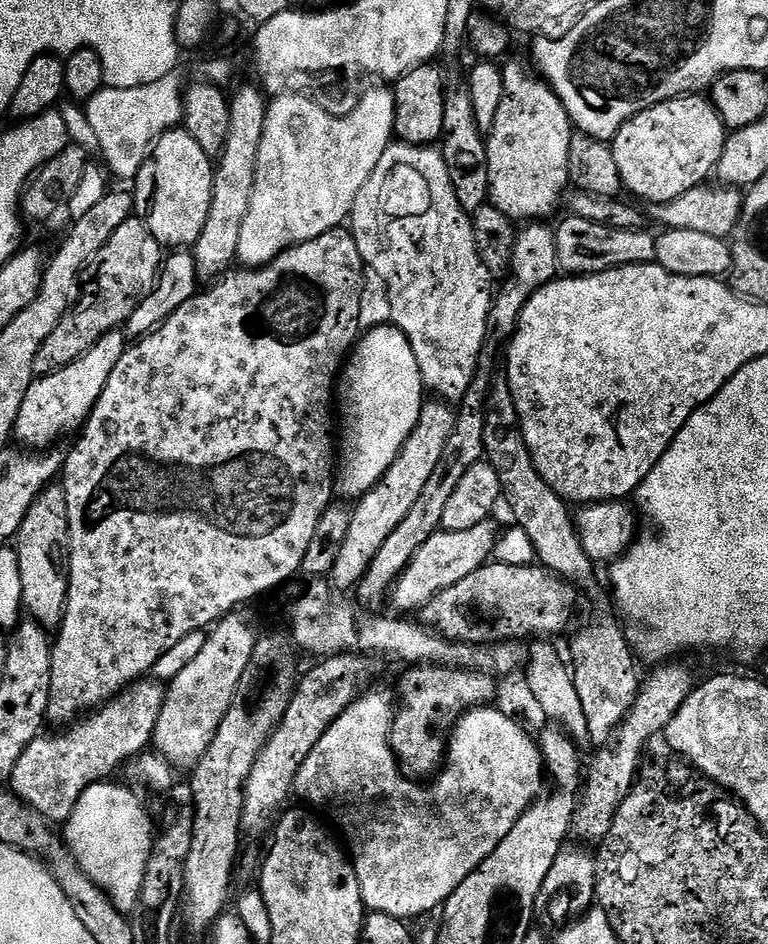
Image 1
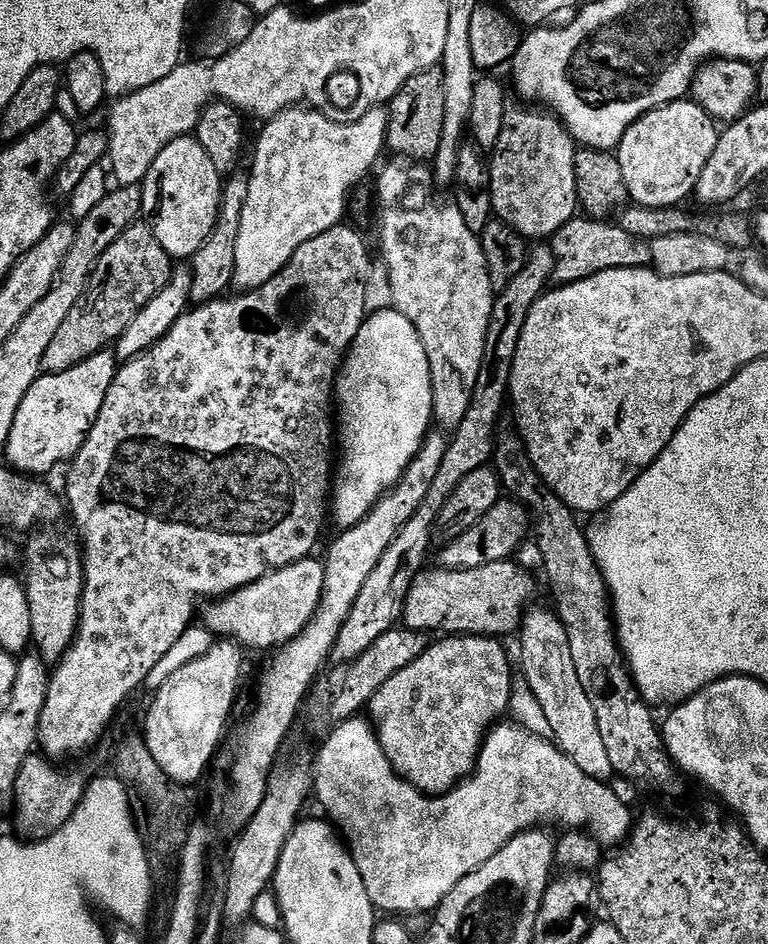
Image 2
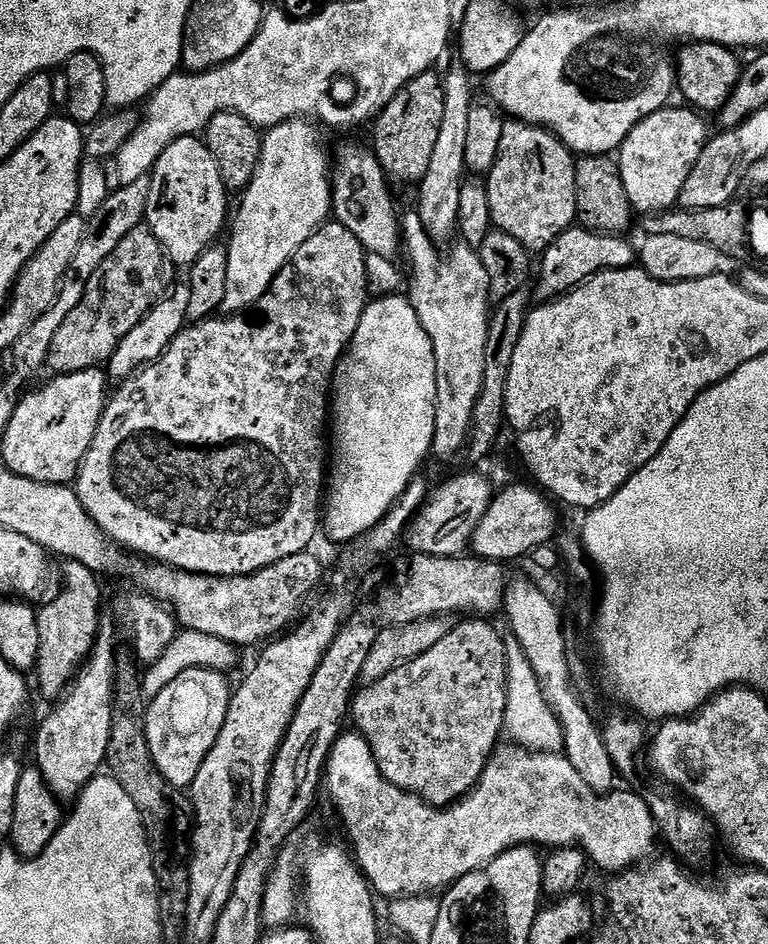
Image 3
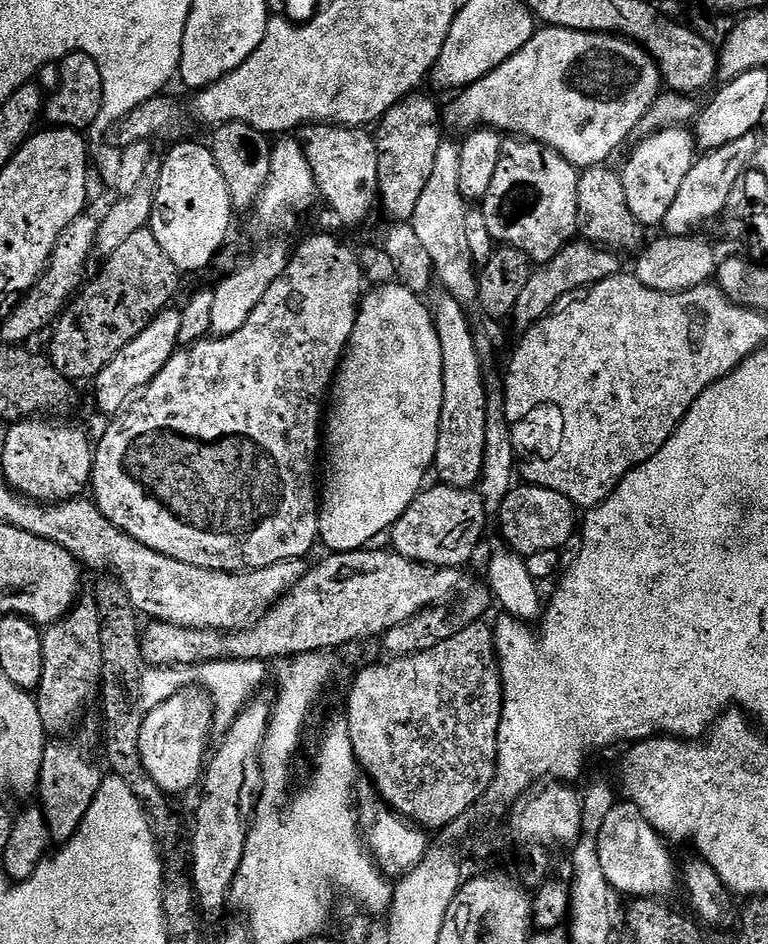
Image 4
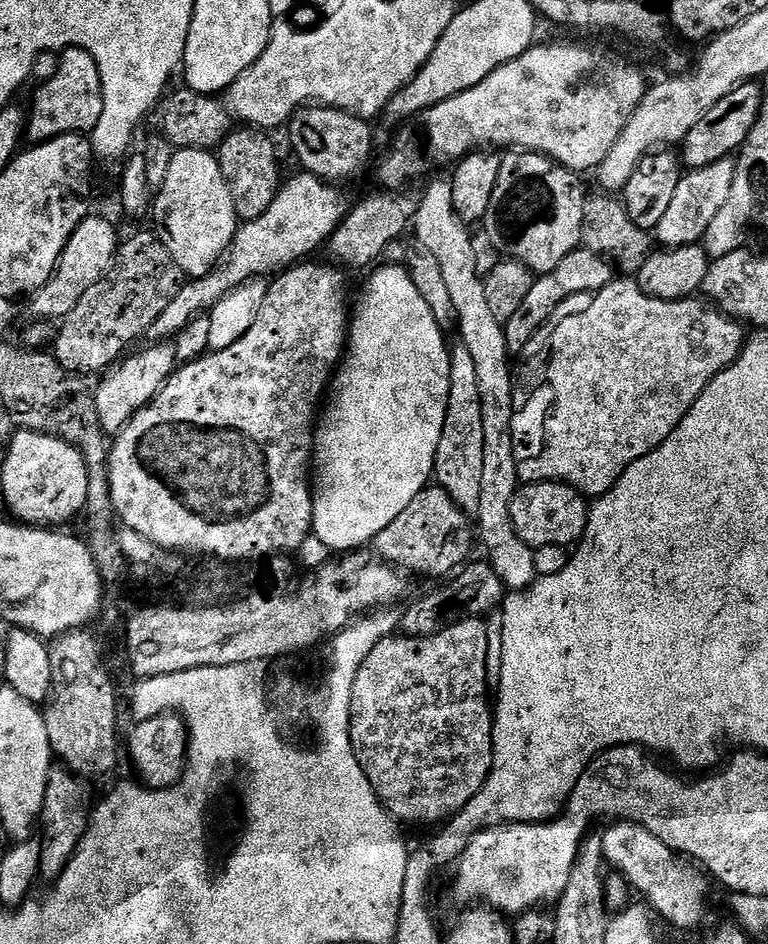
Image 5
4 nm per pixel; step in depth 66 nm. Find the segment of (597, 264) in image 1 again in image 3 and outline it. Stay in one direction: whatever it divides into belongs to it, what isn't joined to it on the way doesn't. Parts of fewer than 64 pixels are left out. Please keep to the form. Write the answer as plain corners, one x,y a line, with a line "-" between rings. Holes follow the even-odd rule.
583,226
567,228
542,253
544,261
541,264
539,261
540,277
536,280
537,301
547,302
565,296
600,272
613,272
633,267
637,263
638,252
634,244
632,248
631,242
624,239
628,238
620,234
592,232

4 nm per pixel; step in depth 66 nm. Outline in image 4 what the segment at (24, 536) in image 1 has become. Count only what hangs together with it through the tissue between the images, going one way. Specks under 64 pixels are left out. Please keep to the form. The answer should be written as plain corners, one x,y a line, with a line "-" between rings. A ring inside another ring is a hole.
81,599
61,620
55,620
43,629
42,682
34,690
38,714
42,714
42,726
48,734
68,734
76,719
84,712
88,703
100,695
104,678
102,662
102,634
100,633
100,611
95,599

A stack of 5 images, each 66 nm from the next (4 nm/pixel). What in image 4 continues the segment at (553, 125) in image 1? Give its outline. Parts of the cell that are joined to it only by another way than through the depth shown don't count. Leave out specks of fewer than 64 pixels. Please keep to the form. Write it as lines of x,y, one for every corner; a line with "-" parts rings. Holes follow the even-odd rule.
508,138
502,146
502,158
498,171
490,181
490,190
484,195
482,211
490,234
497,245
522,250
532,260
533,265
549,264
558,250
572,243
580,226
578,210
578,182
580,172
558,150
539,140

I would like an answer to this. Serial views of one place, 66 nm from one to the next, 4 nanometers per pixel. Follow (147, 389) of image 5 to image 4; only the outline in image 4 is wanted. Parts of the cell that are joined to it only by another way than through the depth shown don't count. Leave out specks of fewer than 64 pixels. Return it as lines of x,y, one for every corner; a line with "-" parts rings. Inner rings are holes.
165,310
156,315
150,326
146,326
146,330
142,330
142,334
138,334
138,338
130,342
130,346
118,350
118,354
114,354
114,362
110,362
96,375
96,404
102,411
108,412
107,414
123,412
140,389
158,378
162,366
166,366
166,362
170,362
172,355
181,347
182,318
179,311
172,311

